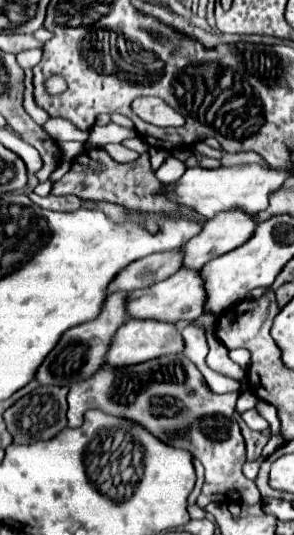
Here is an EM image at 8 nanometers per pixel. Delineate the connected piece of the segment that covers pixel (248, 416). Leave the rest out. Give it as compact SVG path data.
M250 409L250 411L242 413L242 419L244 419L246 425L248 425L250 429L254 429L254 431L266 431L266 429L270 427L268 421L266 421L262 415L258 415L256 409Z

